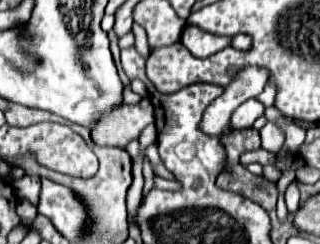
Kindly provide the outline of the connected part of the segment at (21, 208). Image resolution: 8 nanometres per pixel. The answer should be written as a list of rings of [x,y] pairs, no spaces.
[[[19,198],[19,202],[17,202],[17,214],[21,216],[21,222],[25,226],[29,226],[35,220],[35,216],[37,216],[37,208],[33,204],[29,204],[29,200]]]

